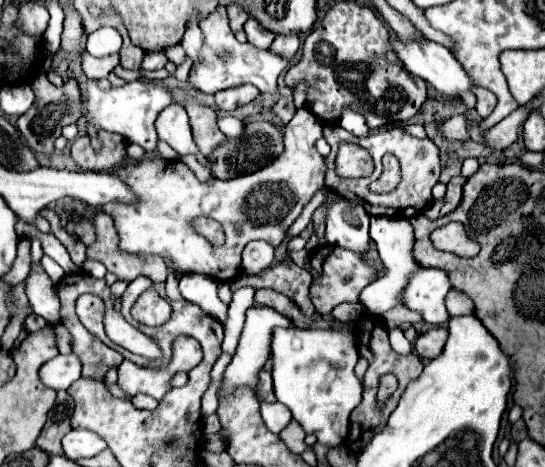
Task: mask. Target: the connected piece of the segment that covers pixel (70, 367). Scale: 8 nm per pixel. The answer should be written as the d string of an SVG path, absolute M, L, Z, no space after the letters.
M59 354L41 366L39 376L45 386L53 390L67 390L81 376L81 360L75 354Z

